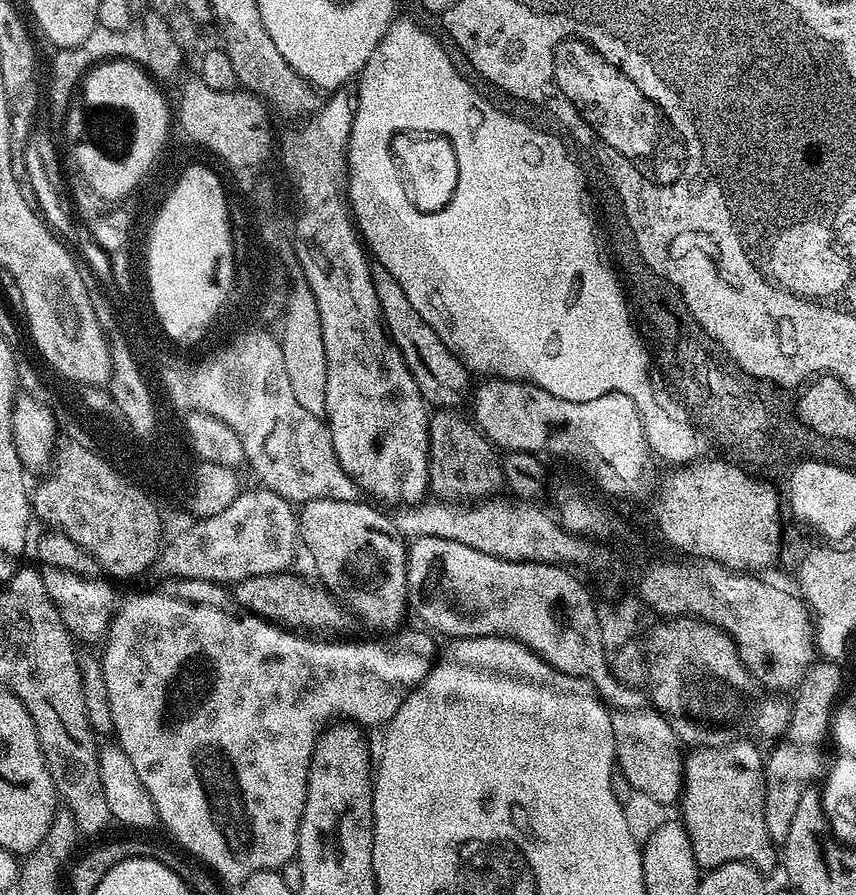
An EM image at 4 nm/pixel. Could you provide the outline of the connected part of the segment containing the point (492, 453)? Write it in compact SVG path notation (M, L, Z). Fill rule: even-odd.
M436 410L428 417L428 486L431 495L449 502L499 497L505 487L501 457L475 423L467 415L459 416L458 413L456 410Z

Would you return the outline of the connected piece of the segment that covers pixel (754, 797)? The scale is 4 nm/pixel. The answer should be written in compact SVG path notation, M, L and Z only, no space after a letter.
M734 740L731 744L723 744L721 748L697 748L687 753L684 760L684 787L678 801L679 815L686 834L690 838L690 846L694 850L696 864L702 870L711 870L726 862L743 860L761 872L768 874L778 864L778 845L770 838L770 830L766 830L766 802L764 801L764 762L757 745L747 740Z

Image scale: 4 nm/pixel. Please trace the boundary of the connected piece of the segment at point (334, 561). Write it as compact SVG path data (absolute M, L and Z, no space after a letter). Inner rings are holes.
M318 498L298 508L298 540L308 547L308 556L316 567L319 583L327 588L357 621L360 620L376 634L392 634L401 627L404 611L409 611L410 603L407 584L406 544L397 535L396 521L391 515L379 512L371 503L360 500L338 502L330 498Z

